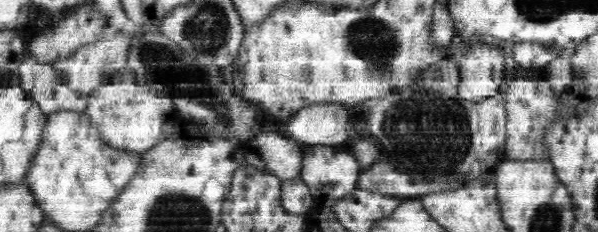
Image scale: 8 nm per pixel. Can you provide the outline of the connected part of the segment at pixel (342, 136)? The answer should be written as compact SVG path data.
M335 101L311 103L289 115L290 137L300 144L323 144L343 148L347 140L347 106Z

